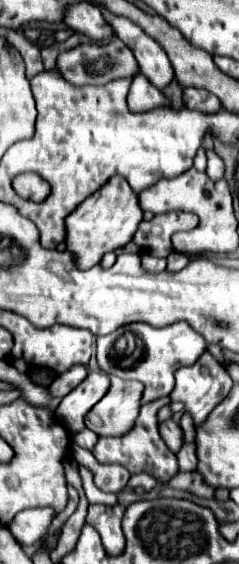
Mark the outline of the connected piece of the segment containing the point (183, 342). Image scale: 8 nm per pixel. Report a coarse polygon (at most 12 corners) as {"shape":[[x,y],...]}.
{"shape":[[137,322],[97,338],[101,370],[169,396],[207,342],[187,322]]}

